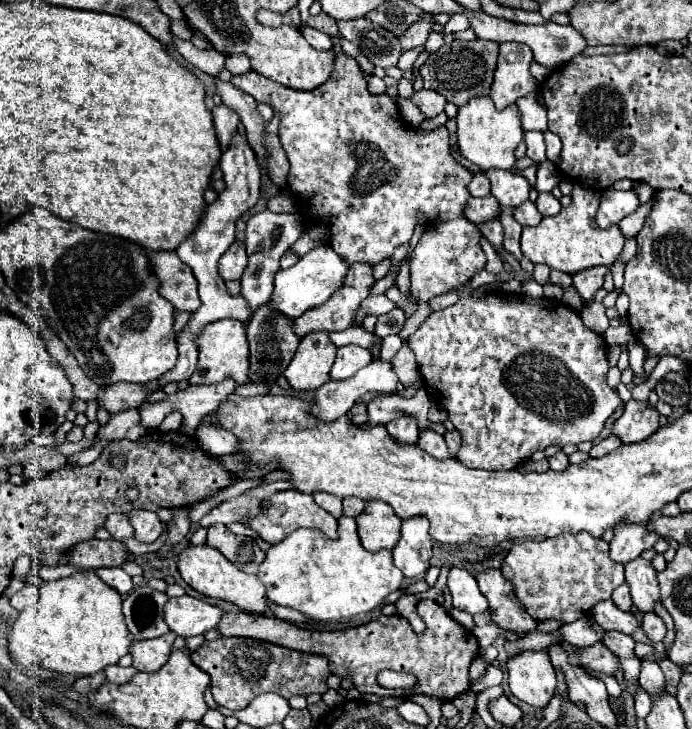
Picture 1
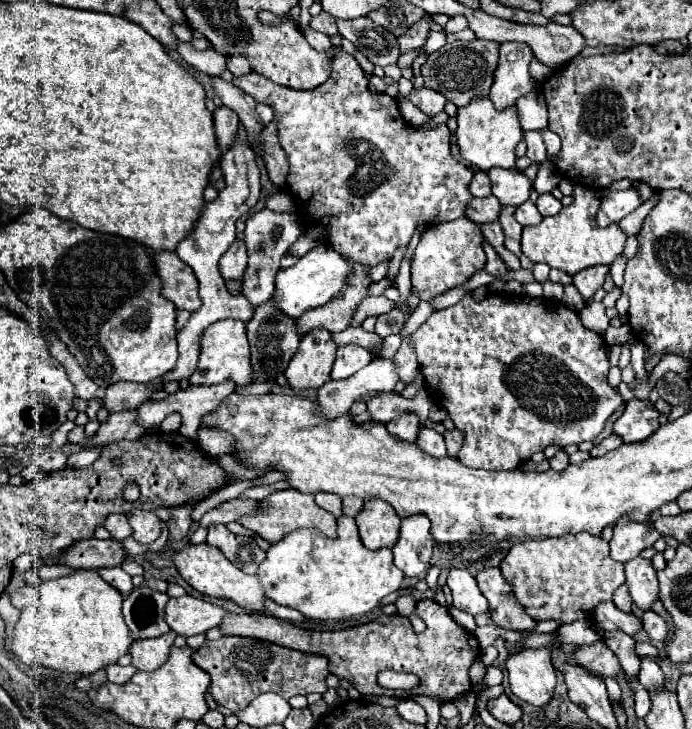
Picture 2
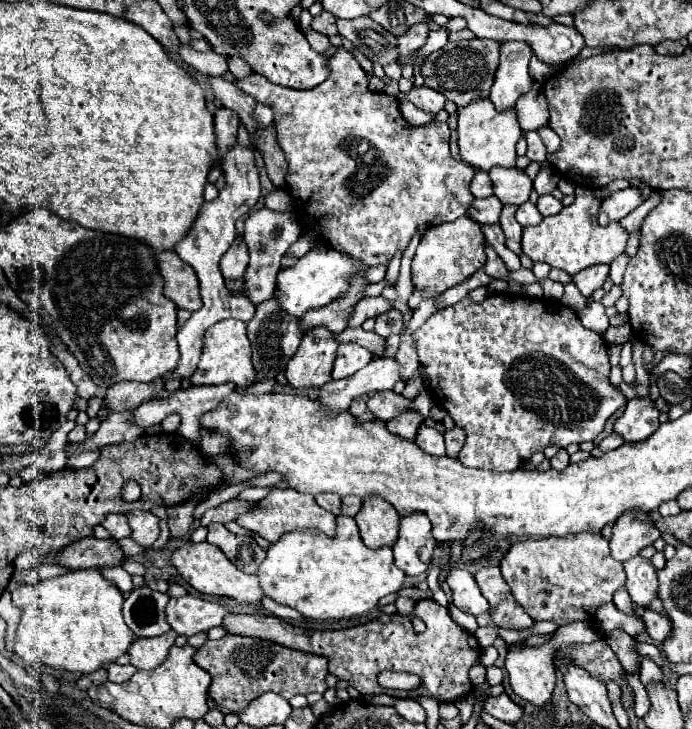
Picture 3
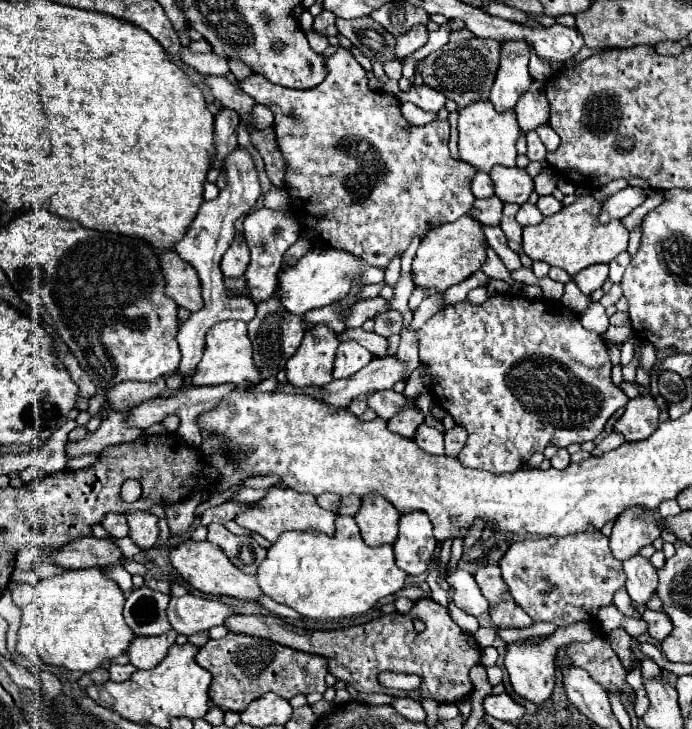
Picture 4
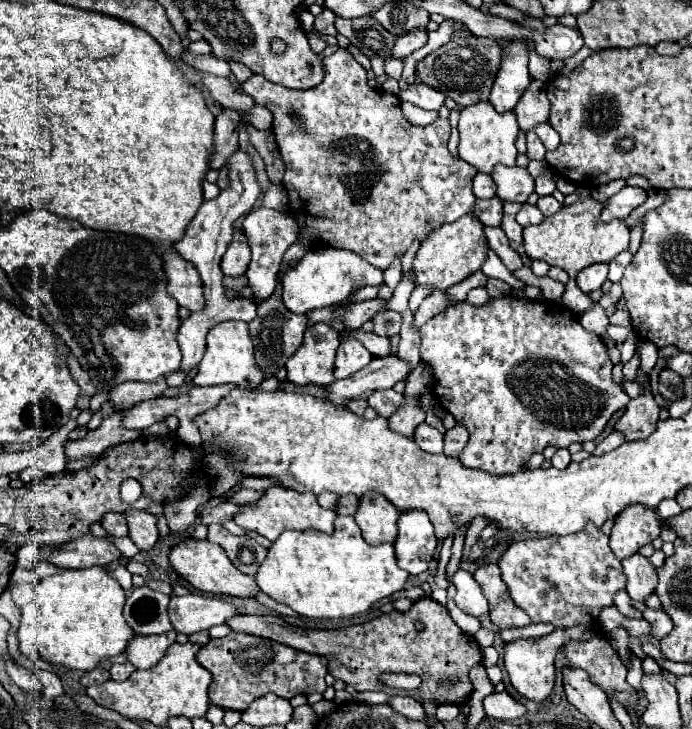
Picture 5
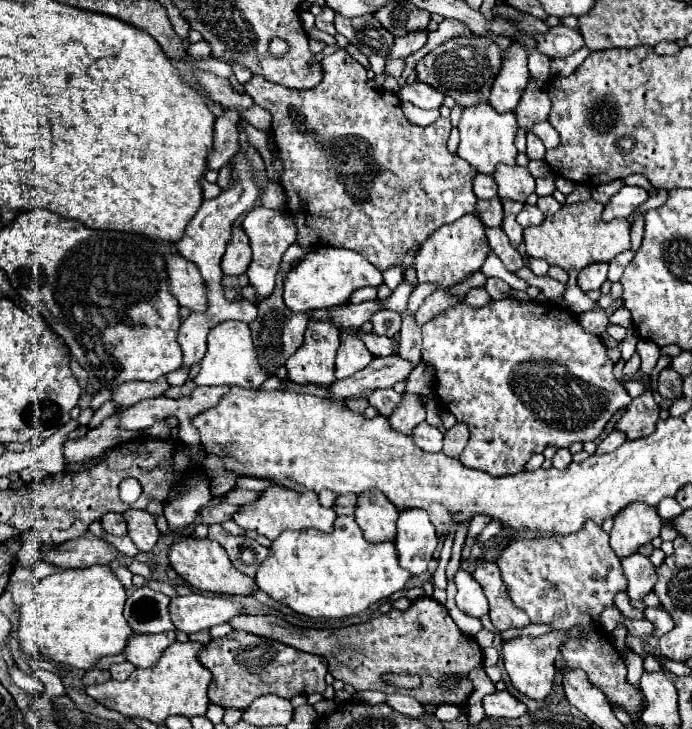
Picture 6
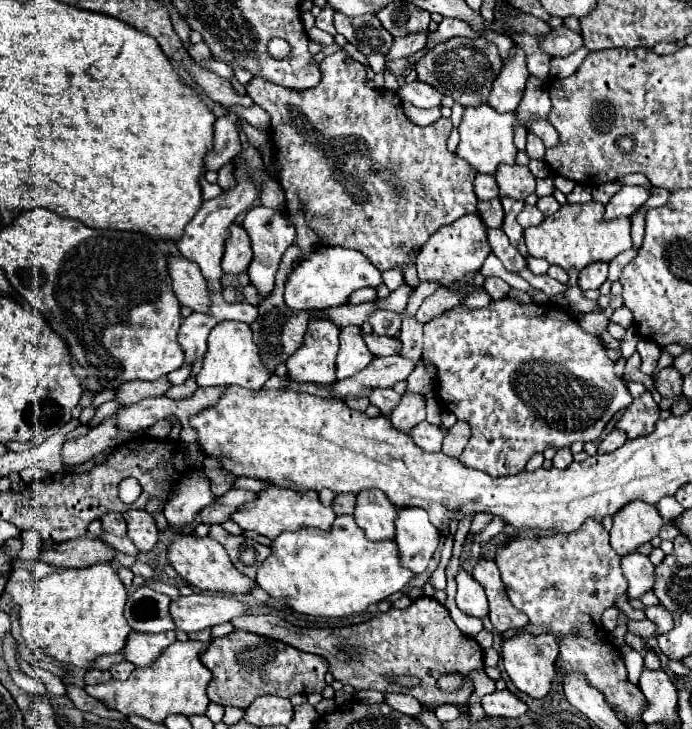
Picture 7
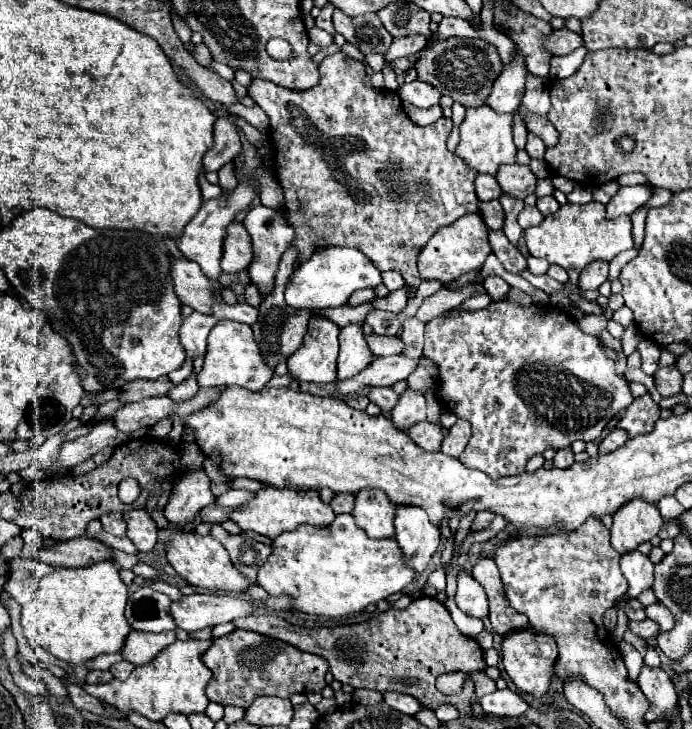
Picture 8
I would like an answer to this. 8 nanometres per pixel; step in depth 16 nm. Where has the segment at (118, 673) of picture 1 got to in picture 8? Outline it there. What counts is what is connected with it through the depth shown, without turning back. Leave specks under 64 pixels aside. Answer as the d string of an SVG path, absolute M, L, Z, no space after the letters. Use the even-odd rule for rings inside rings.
M122 660L122 662L118 662L118 664L114 664L114 666L110 668L112 676L114 676L114 678L120 678L120 680L128 678L132 670L134 670L134 666L132 666L130 662L126 662L126 660Z

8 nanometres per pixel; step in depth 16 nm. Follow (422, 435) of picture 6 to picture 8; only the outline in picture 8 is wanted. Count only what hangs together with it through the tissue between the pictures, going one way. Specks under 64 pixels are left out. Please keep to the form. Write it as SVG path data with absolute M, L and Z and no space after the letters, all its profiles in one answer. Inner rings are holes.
M420 422L420 424L414 424L410 430L408 430L408 436L420 446L424 448L426 452L440 452L440 444L442 444L442 428L438 424L430 424L430 422Z

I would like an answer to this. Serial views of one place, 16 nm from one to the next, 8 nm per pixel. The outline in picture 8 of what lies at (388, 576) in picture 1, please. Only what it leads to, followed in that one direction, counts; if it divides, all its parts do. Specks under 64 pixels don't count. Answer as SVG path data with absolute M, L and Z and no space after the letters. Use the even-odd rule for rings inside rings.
M338 514L336 520L330 524L330 528L300 526L294 532L282 532L276 540L272 540L272 554L266 558L264 566L260 566L258 570L258 584L270 596L284 594L292 600L294 610L314 614L314 616L328 616L328 618L340 618L340 616L362 612L368 604L380 602L388 598L390 594L404 590L414 578L416 578L416 572L412 572L410 568L404 568L400 548L394 542L394 538L368 540L362 528L354 524L350 514Z

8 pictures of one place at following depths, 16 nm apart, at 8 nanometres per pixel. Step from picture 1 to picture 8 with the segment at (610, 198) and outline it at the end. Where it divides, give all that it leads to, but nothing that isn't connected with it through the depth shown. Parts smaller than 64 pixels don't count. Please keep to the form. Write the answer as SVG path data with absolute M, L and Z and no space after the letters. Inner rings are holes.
M622 186L606 204L606 218L612 220L622 214L630 216L632 212L636 212L640 206L648 202L650 194L652 194L650 186Z

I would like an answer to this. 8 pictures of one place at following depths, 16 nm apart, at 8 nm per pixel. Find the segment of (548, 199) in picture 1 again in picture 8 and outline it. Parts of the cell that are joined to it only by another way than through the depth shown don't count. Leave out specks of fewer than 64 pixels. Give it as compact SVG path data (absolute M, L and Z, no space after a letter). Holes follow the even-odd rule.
M544 196L544 198L538 198L536 206L538 206L538 210L540 210L544 216L550 216L550 214L554 214L554 212L560 208L560 204L556 202L556 198L554 198L554 196Z

